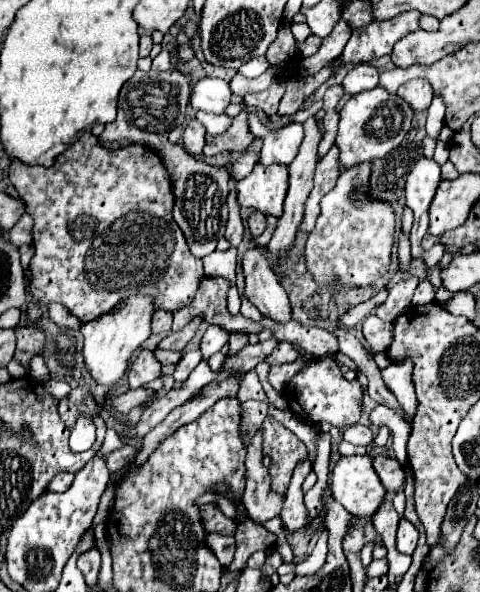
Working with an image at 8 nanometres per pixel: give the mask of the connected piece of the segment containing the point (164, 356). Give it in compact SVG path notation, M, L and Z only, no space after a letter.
M156 349L154 351L154 357L162 363L162 365L170 365L170 363L178 363L180 361L180 353L172 353L172 351L162 351L162 349Z

